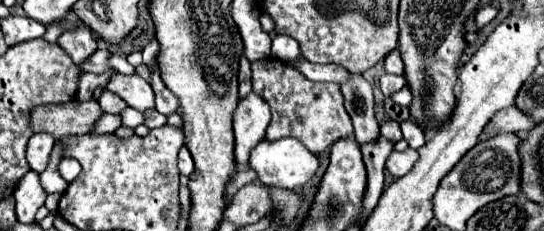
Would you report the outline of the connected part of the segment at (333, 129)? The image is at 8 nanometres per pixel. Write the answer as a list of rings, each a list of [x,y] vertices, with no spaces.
[[[265,58],[251,64],[252,91],[270,106],[271,124],[265,138],[275,142],[285,136],[299,138],[311,152],[319,154],[335,140],[353,136],[351,116],[343,106],[343,94],[337,84],[311,82],[297,68],[283,64],[279,58]]]

